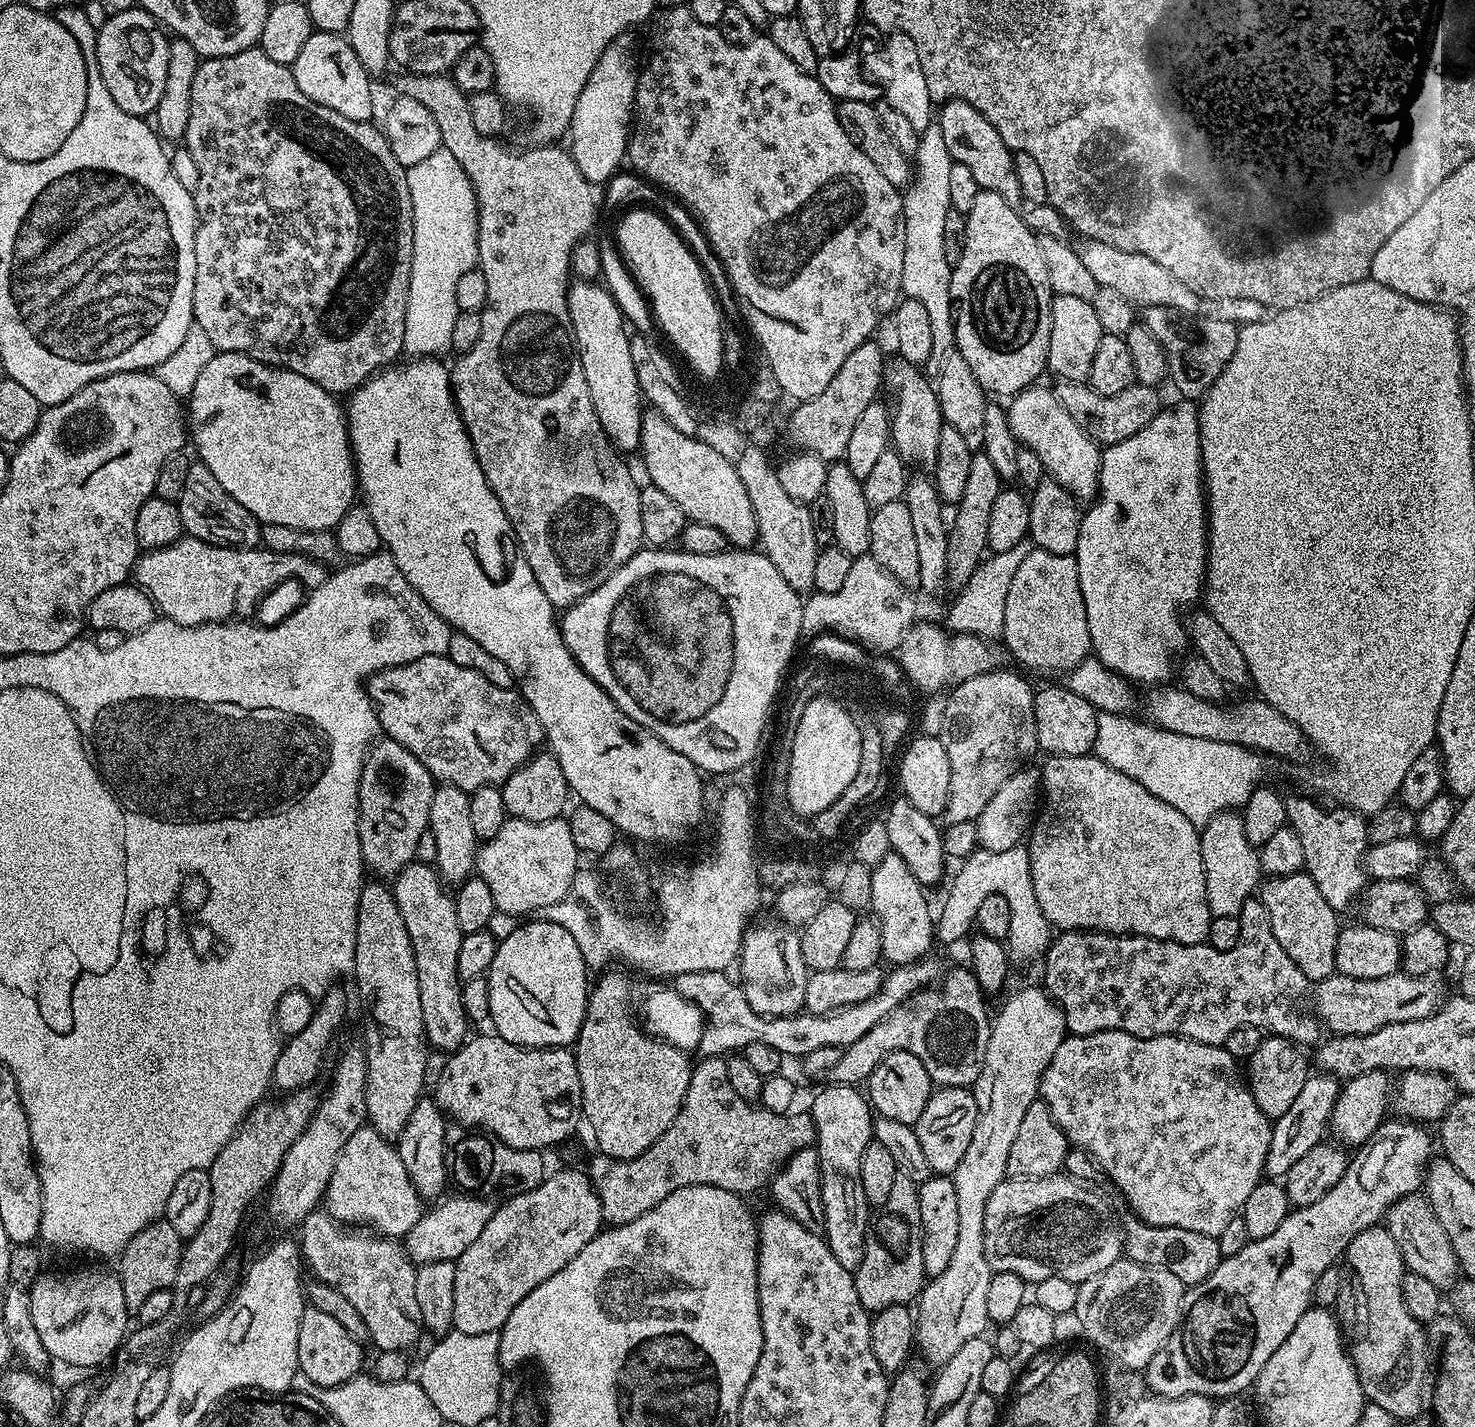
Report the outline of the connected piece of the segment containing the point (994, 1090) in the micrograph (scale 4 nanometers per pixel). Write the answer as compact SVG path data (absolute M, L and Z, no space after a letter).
M1043 987L1037 988L1020 988L1004 1005L1000 1008L1000 1013L995 1013L992 1020L992 1037L990 1038L990 1046L986 1046L986 1062L982 1074L978 1074L976 1083L971 1089L974 1098L978 1102L978 1122L974 1126L974 1130L970 1134L970 1146L966 1146L966 1154L962 1154L962 1162L958 1162L958 1166L950 1175L954 1182L954 1194L958 1194L958 1243L954 1245L954 1258L950 1258L950 1262L946 1266L946 1270L942 1270L942 1274L931 1277L920 1289L918 1299L914 1304L914 1315L916 1318L916 1343L915 1347L918 1352L921 1352L933 1366L939 1366L950 1362L950 1358L954 1358L954 1354L958 1354L958 1350L962 1350L962 1346L966 1346L966 1342L970 1342L975 1336L984 1336L987 1333L987 1328L990 1328L990 1321L986 1314L986 1294L990 1290L990 1278L993 1270L988 1264L986 1258L986 1246L984 1245L984 1223L986 1222L986 1202L990 1198L990 1194L994 1194L994 1186L998 1186L1008 1176L1008 1159L1010 1158L1010 1146L1014 1146L1014 1137L1018 1135L1018 1130L1022 1127L1022 1117L1026 1115L1026 1109L1037 1100L1040 1095L1040 1080L1044 1076L1046 1066L1050 1066L1050 1058L1054 1058L1054 1050L1058 1050L1058 1046L1062 1046L1066 1029L1064 1027L1064 1011L1060 1009L1055 1000L1048 995Z

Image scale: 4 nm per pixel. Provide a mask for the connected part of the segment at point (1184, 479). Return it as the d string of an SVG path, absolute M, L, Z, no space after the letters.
M1184 398L1179 402L1181 404L1176 404L1173 408L1161 407L1160 413L1150 418L1150 422L1146 422L1146 426L1138 430L1138 434L1130 434L1130 438L1107 445L1103 449L1100 458L1100 490L1095 499L1087 505L1088 512L1086 508L1080 517L1074 553L1078 566L1078 582L1082 586L1082 598L1086 602L1086 622L1090 626L1090 642L1095 659L1101 660L1111 672L1117 672L1125 680L1141 680L1142 683L1148 684L1147 686L1171 681L1168 679L1172 676L1172 651L1186 640L1186 624L1182 619L1182 613L1192 606L1187 604L1201 599L1208 570L1208 505L1204 490L1204 464L1200 453L1200 410L1191 399Z

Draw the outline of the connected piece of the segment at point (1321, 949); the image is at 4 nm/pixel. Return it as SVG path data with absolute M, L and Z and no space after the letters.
M1301 870L1289 876L1265 879L1258 898L1266 906L1266 914L1270 914L1274 938L1278 938L1282 950L1294 958L1294 966L1302 970L1309 982L1319 982L1336 972L1336 947L1342 924L1336 921L1339 920L1337 912L1322 898L1307 872Z

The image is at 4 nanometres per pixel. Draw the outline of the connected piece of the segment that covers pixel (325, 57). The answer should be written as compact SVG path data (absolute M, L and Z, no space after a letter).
M313 31L310 38L302 45L302 51L298 53L298 58L290 66L294 74L294 82L298 82L298 90L306 94L318 106L330 106L330 110L338 110L342 118L351 120L371 121L372 117L372 80L373 77L362 66L358 54L349 46L347 39L338 32L317 32Z

